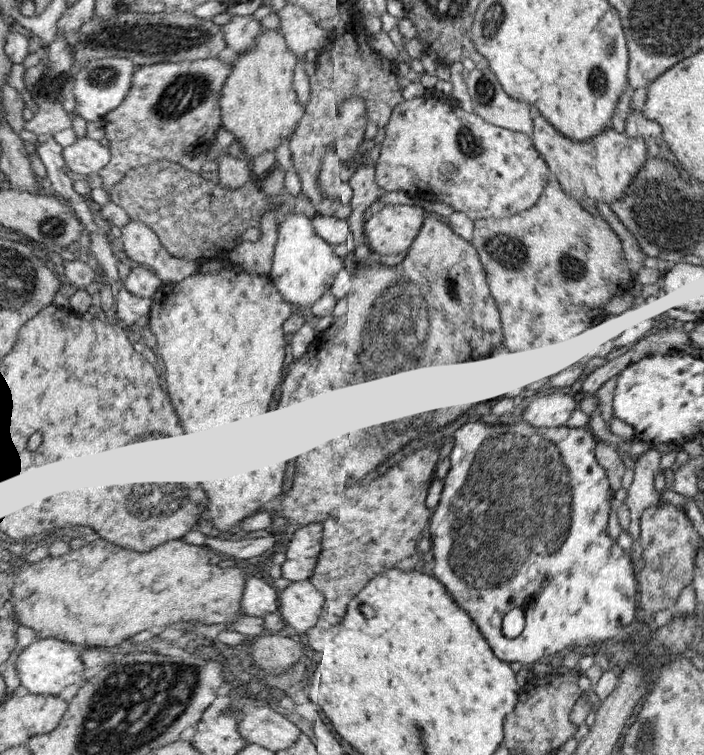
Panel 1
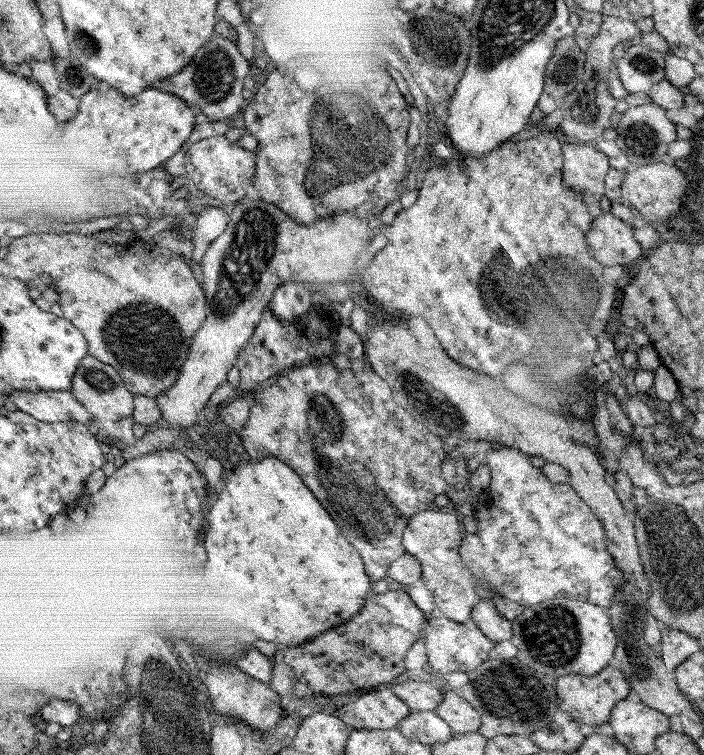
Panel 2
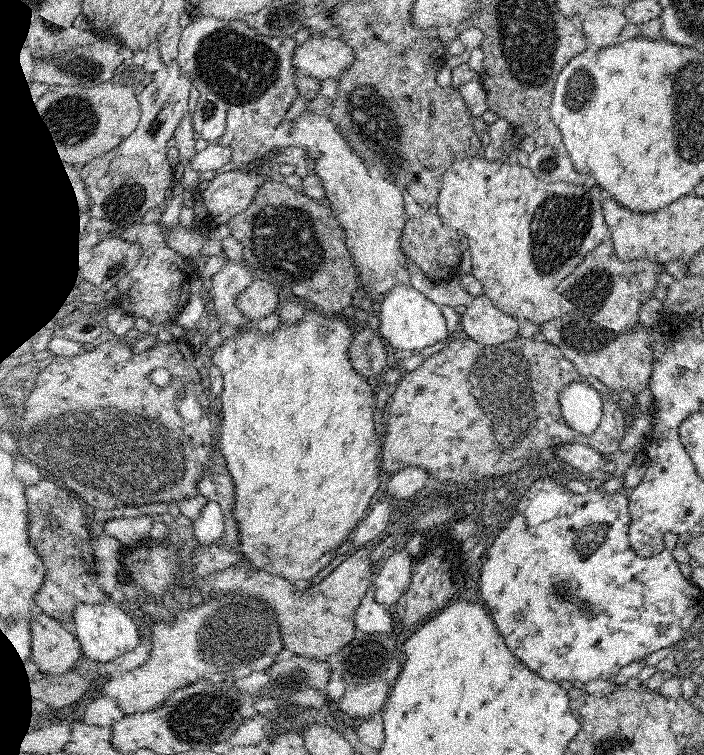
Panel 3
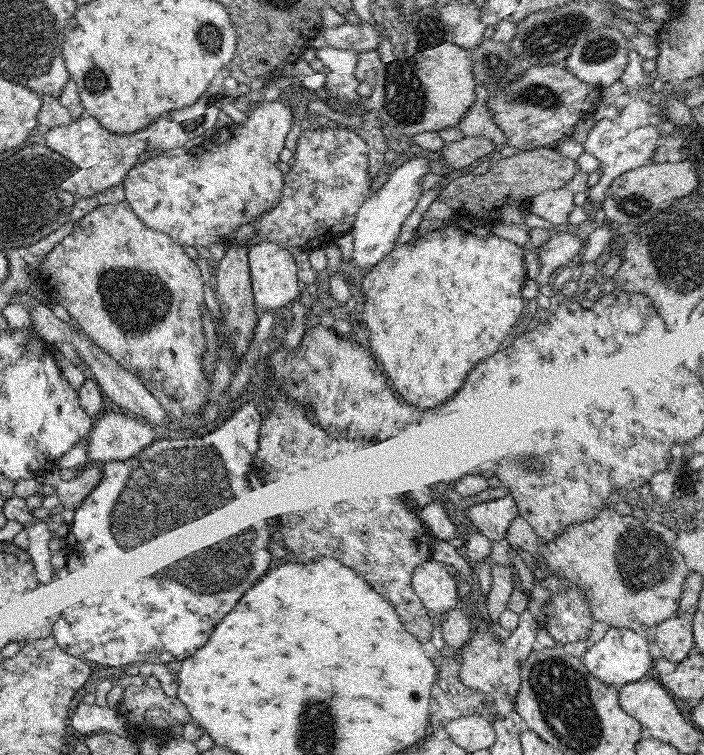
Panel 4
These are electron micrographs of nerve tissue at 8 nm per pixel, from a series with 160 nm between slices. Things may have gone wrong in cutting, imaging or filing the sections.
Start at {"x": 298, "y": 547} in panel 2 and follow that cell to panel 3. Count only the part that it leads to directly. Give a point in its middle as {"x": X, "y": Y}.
{"x": 479, "y": 747}

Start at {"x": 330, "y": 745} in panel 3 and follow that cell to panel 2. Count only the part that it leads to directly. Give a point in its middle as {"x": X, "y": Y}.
{"x": 422, "y": 696}

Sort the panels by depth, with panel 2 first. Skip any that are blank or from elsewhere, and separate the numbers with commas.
2, 4, 1, 3

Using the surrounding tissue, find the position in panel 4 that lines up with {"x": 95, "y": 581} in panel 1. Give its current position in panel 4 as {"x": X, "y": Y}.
{"x": 603, "y": 562}

